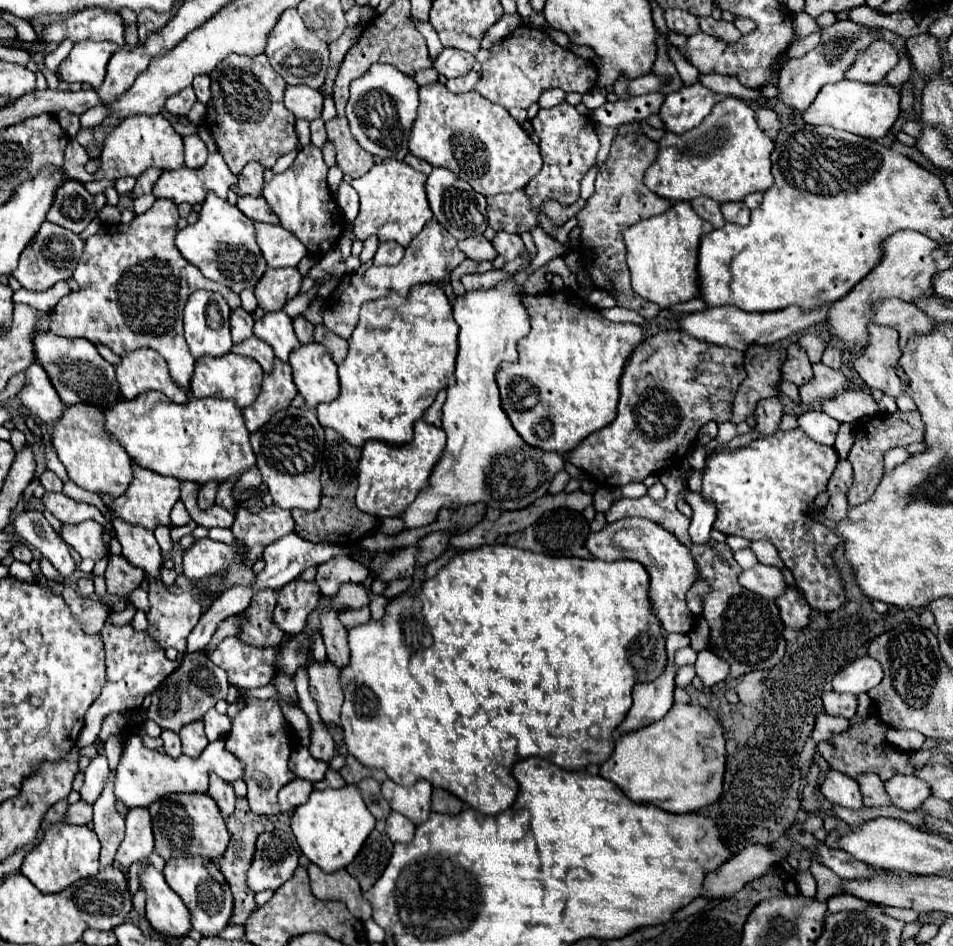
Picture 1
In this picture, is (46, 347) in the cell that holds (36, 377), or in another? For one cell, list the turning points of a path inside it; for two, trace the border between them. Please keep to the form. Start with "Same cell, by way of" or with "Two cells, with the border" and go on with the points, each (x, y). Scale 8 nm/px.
Two cells, with the border (36, 362), (39, 362), (45, 368), (47, 375), (51, 378), (51, 383), (55, 386), (61, 401), (66, 406)

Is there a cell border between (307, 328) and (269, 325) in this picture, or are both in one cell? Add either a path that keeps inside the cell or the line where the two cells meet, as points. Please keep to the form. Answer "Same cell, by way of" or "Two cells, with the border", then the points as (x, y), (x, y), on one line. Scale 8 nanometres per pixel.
Two cells, with the border (292, 319), (295, 335), (302, 344)

